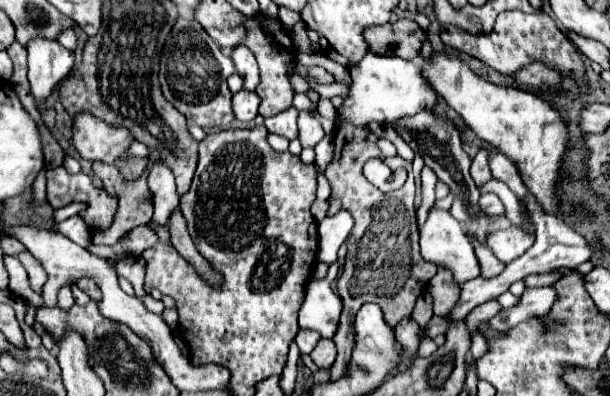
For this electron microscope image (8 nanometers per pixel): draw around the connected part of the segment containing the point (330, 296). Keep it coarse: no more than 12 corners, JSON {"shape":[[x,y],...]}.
{"shape":[[339,262],[312,279],[298,313],[304,329],[332,339],[342,299],[332,291]]}

